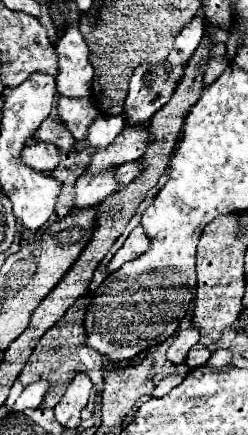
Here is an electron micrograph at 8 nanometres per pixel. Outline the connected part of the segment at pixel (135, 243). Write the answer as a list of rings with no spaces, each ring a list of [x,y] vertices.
[[[136,226],[130,236],[126,238],[126,242],[122,244],[122,248],[112,256],[112,260],[108,262],[106,270],[108,272],[116,272],[124,262],[144,254],[144,250],[148,250],[148,236],[144,234],[144,230],[140,230],[140,226]]]

